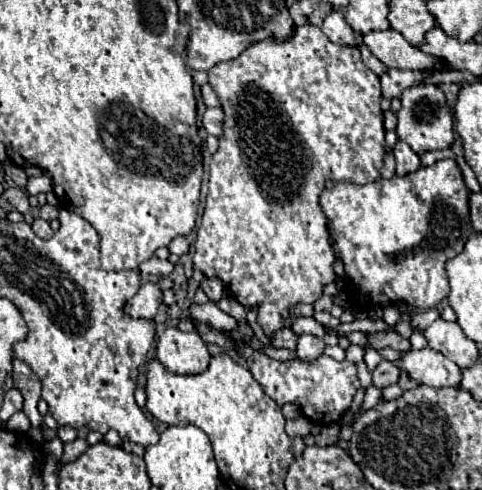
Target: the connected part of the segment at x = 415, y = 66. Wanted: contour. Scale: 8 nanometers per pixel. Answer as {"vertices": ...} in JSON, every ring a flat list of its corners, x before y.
{"vertices":[[386,29,386,31,372,31,362,37,362,43,368,45,368,49,386,65,396,69,408,69,408,71,438,71,446,69,446,65,418,47,410,45,398,31]]}

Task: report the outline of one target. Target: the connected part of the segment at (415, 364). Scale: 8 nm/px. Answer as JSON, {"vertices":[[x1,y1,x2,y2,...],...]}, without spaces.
{"vertices":[[430,347,420,351,408,351,400,361,400,369,404,369,416,383,430,385,430,387,454,387,460,389,462,371,460,367,442,357,440,351]]}

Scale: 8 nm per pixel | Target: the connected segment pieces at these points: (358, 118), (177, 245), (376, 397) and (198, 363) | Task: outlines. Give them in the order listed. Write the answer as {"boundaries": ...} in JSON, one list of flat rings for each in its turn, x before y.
{"boundaries":[[[314,25,296,27,292,37,288,41,282,41,282,43,276,43,272,39,252,43,248,49,242,51,240,57,214,65,208,71,208,77,210,77,212,89,218,93,218,97,222,101,226,121,224,121,224,133,220,137,220,147,212,155,212,161,210,161,210,183,208,183,210,191,208,191,208,197,206,197,202,223,200,223,200,229,198,229,198,235,196,235,196,243,194,243,192,267,202,271,208,279,216,277,222,283,226,283,228,291,230,291,230,297,236,299,240,305,244,305,246,311,250,311,252,307,258,307,256,321,262,327,262,331,268,337,272,337,276,331,292,325,294,315,290,313,290,309,296,303,314,303,316,299,322,297,324,287,330,285,336,279,336,273,334,273,336,257,334,257,332,247,328,243,328,227,326,227,328,219,326,219,326,215,324,215,324,211,318,203,326,179,356,183,356,185,364,185,364,183,372,183,372,181,380,179,380,167,382,167,384,155,388,153,388,147,386,147,386,141,384,141,382,109,380,109,380,99,382,99,380,79,378,79,376,73,372,73,362,63,358,47,336,45,320,31,320,27,314,27]],[[185,237,173,239,168,246,170,253,182,256,190,251,190,244]],[[370,385,370,387,366,389,366,397,364,397,362,411,366,411,366,409,372,409,372,407,374,407,374,405,380,401,380,397,382,397,382,389,378,389,378,387]],[[168,327,158,339,156,359,170,373,198,375,208,367,210,353,196,331,184,333,176,327]]]}

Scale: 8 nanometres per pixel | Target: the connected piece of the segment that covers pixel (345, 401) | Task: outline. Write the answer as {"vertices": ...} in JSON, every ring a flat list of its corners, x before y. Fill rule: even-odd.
{"vertices":[[238,345,236,351,248,361,248,369,252,377,260,383,266,395,270,395,278,405,294,403,312,423,316,425,330,425,338,423,342,415,350,409,352,399,360,387,360,381,356,377,356,363,350,361,336,361,332,357,320,355,316,361,276,361,266,357,260,351,254,351,252,347]]}

